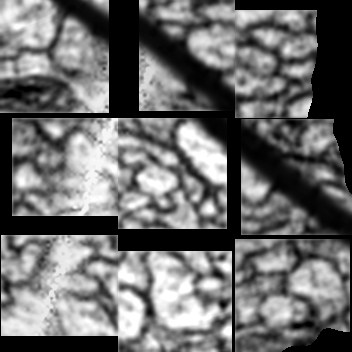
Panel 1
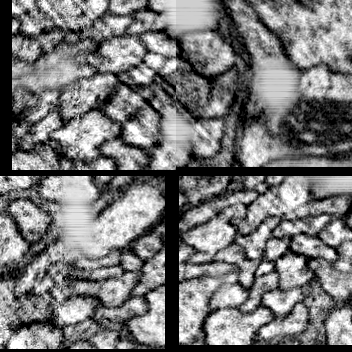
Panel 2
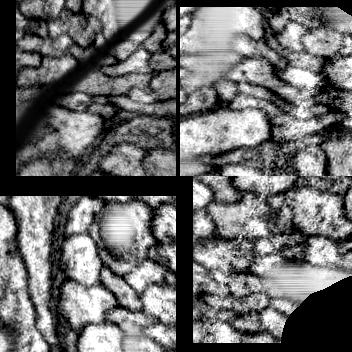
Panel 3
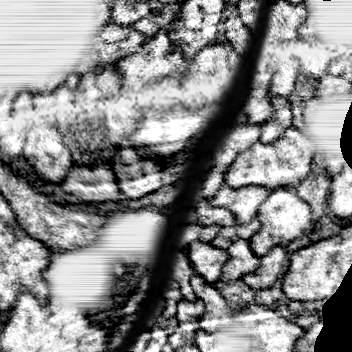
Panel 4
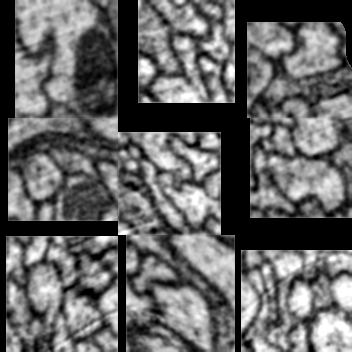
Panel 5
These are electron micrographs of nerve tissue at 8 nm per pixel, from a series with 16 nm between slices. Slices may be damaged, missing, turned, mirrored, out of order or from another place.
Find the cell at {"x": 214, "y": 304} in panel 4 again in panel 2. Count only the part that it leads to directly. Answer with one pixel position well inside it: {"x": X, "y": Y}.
{"x": 338, "y": 285}

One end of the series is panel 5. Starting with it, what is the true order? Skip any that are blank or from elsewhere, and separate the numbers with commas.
5, 2, 3, 1, 4

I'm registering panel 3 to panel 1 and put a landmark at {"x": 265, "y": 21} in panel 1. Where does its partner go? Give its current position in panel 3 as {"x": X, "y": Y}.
{"x": 241, "y": 336}

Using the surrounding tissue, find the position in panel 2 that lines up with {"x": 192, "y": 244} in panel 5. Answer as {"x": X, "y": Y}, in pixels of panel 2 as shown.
{"x": 134, "y": 209}

